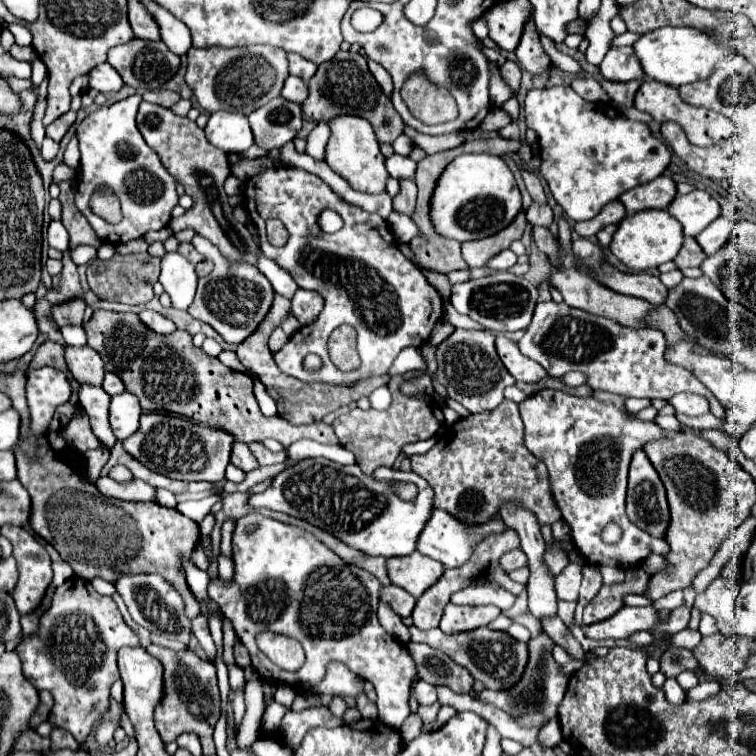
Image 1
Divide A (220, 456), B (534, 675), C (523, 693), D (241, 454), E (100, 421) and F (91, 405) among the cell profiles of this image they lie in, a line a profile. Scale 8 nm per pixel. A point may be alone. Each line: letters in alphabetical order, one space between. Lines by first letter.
A
B C
D
E F

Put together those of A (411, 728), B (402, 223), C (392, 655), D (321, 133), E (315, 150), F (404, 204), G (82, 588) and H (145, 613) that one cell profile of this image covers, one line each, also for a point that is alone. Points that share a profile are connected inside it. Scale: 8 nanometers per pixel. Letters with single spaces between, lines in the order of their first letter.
A
B
C
D E
F
G
H

